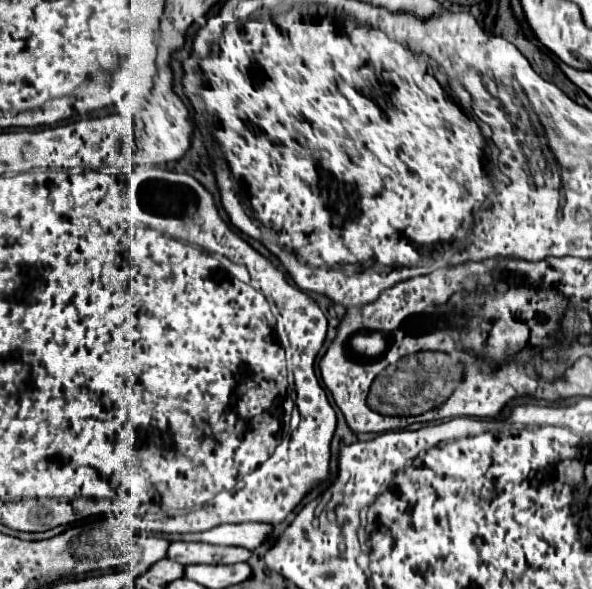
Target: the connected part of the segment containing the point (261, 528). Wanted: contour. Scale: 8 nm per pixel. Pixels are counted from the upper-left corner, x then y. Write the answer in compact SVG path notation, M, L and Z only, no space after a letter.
M239 523L239 525L219 525L203 533L185 533L183 541L205 541L213 545L237 545L255 551L273 533L269 523Z

